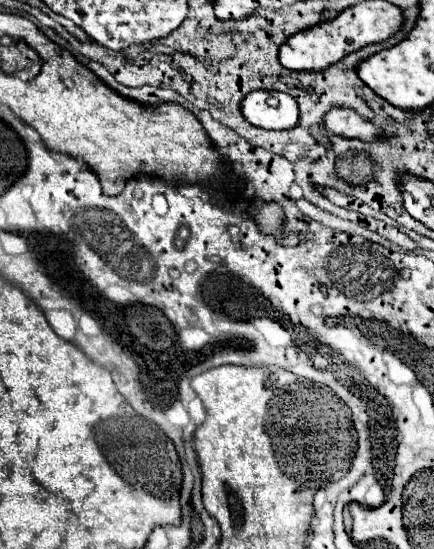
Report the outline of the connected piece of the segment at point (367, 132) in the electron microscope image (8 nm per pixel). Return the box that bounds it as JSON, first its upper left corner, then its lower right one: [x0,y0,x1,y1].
[326,108,380,140]

